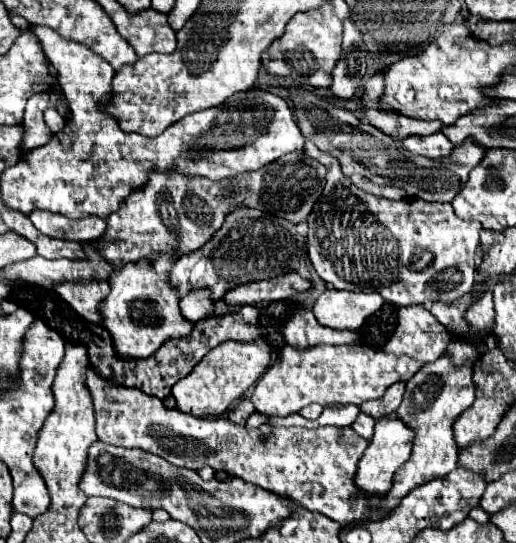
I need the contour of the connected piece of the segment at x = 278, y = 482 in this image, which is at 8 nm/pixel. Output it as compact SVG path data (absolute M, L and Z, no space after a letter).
M88 369L86 383L96 411L96 435L104 443L138 447L164 457L172 465L196 471L210 465L214 471L226 471L246 483L254 483L278 495L288 495L300 505L334 519L342 527L362 523L362 519L368 517L372 507L370 497L354 483L358 461L368 441L352 427L274 429L268 443L264 443L258 429L248 431L226 417L198 419L178 409L168 409L158 397L146 395L140 389L108 383L92 369Z

